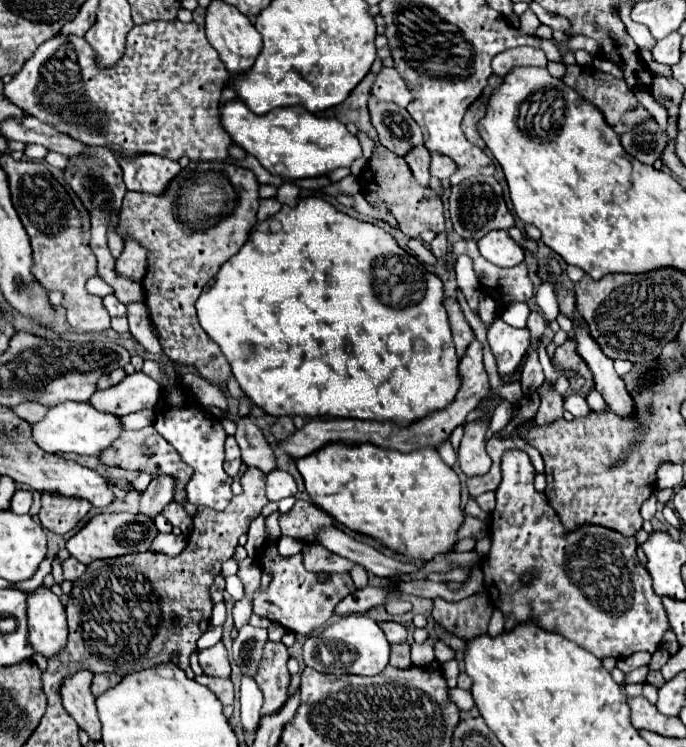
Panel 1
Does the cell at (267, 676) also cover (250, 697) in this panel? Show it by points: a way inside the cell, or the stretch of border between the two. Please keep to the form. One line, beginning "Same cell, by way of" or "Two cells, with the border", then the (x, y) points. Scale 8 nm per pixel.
Two cells, with the border (255, 679), (255, 682), (258, 684), (258, 687), (261, 689), (262, 695), (264, 696), (264, 704), (261, 710), (262, 715)

